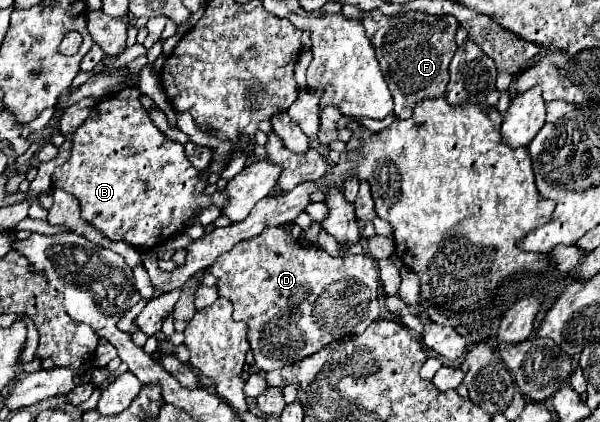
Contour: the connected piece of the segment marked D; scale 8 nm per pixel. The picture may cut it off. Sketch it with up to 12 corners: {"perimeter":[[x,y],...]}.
{"perimeter":[[267,227],[211,265],[255,365],[381,315],[369,253]]}

